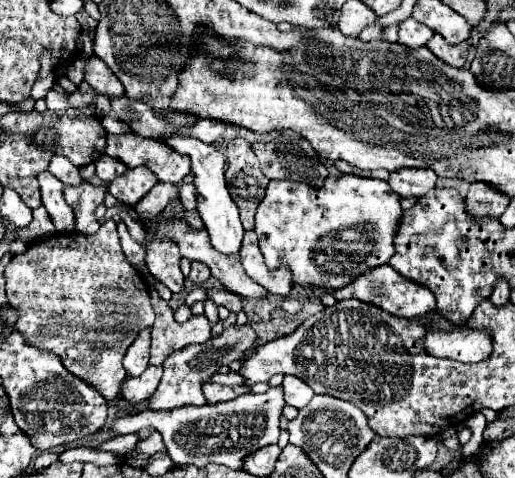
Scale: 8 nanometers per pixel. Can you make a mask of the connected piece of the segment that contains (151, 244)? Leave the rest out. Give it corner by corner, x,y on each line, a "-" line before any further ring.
147,241
147,267
153,277
167,285
173,293
183,289
183,273
179,269
179,249
171,241

